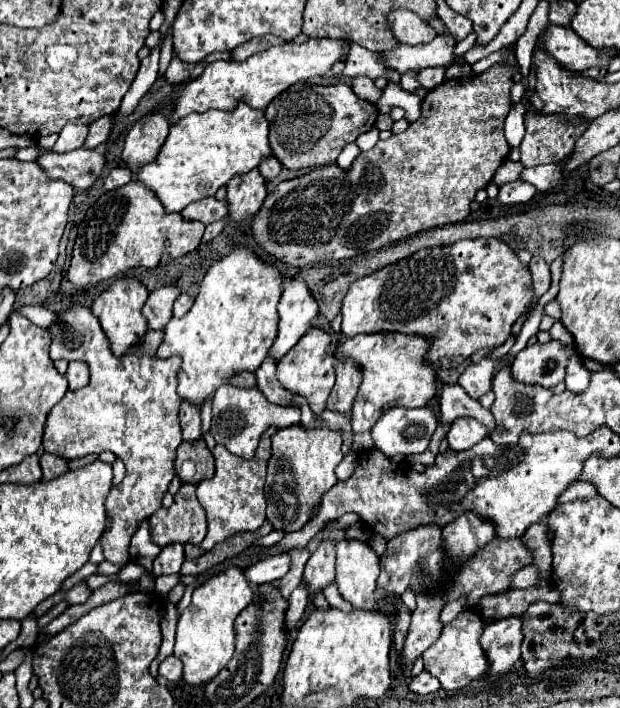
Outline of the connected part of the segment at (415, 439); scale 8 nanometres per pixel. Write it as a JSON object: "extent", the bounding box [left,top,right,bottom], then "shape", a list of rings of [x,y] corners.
{"extent":[371,407,437,457],"shape":[[[391,407],[371,427],[373,443],[387,457],[415,455],[429,447],[437,429],[433,407]]]}

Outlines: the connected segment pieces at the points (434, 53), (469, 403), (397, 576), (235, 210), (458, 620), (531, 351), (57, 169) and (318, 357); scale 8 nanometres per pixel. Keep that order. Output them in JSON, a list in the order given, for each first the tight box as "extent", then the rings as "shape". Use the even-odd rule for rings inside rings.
[{"extent":[385,35,471,75],"shape":[[[437,35],[431,43],[419,45],[399,45],[393,53],[385,53],[387,67],[403,73],[419,71],[425,67],[451,67],[459,65],[461,75],[471,75],[471,65],[463,61],[463,57],[455,55],[455,37]]]},{"extent":[441,385,497,437],"shape":[[[445,385],[443,393],[441,393],[441,420],[447,425],[458,417],[468,416],[475,417],[481,425],[487,427],[487,437],[491,437],[497,429],[497,423],[493,421],[493,415],[481,407],[481,403],[477,399],[471,399],[461,385]]]},{"extent":[377,525,443,595],"shape":[[[421,525],[403,531],[387,543],[387,551],[381,557],[381,575],[377,585],[393,595],[401,595],[407,587],[413,591],[433,589],[443,579],[443,557],[441,529],[437,529],[437,525]]]},{"extent":[227,169,267,221],"shape":[[[251,169],[249,173],[235,175],[231,179],[233,181],[227,183],[229,217],[231,217],[231,221],[251,219],[259,211],[265,195],[267,195],[265,179],[259,173],[259,169]]]},{"extent":[423,611,489,691],"shape":[[[463,611],[459,613],[459,617],[455,617],[451,623],[445,625],[445,629],[441,631],[441,637],[423,653],[425,669],[439,679],[443,689],[455,691],[487,675],[489,659],[479,643],[483,629],[485,629],[485,623],[477,611]]]},{"extent":[511,341,577,389],"shape":[[[561,341],[527,345],[517,353],[511,373],[521,383],[537,383],[549,389],[565,381],[565,369],[573,355],[577,355],[575,347],[563,345]]]},{"extent":[37,149,105,189],"shape":[[[75,149],[63,155],[53,151],[37,157],[37,165],[51,179],[63,179],[77,189],[89,189],[105,167],[105,155],[101,149]]]},{"extent":[277,327,335,413],"shape":[[[311,327],[285,357],[277,359],[279,383],[293,393],[305,395],[309,401],[309,407],[315,413],[321,413],[325,409],[325,401],[335,383],[335,357],[331,355],[329,347],[331,347],[331,337],[321,327]]]}]

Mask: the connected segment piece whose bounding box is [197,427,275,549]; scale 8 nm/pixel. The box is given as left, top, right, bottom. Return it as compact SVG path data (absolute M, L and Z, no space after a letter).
M269 427L255 451L253 459L241 459L223 445L215 445L213 455L215 455L215 475L211 479L203 479L201 485L197 485L197 497L203 509L207 511L207 535L201 541L201 549L211 549L213 545L225 541L229 535L237 531L255 531L263 525L265 521L265 495L263 495L263 485L265 485L265 471L267 471L267 459L271 453L271 435L275 433L275 427Z

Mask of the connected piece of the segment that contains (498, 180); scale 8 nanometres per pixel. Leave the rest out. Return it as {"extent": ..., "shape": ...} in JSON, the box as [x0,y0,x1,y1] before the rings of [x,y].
{"extent":[493,161,525,185],"shape":[[[505,161],[505,165],[501,165],[501,169],[497,169],[497,173],[495,173],[495,177],[493,177],[493,183],[495,185],[505,185],[505,183],[511,183],[511,181],[517,181],[519,179],[519,175],[521,175],[521,169],[525,169],[523,167],[523,163],[513,163],[513,161]]]}

